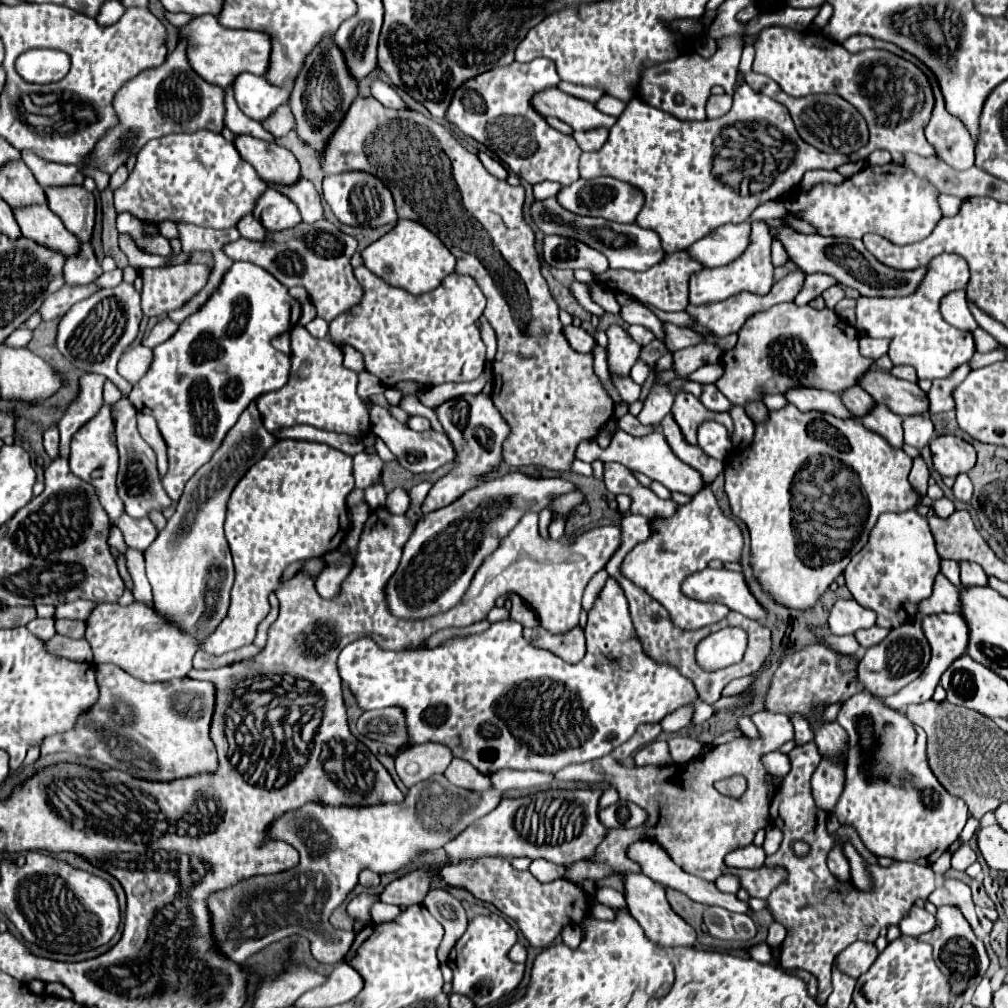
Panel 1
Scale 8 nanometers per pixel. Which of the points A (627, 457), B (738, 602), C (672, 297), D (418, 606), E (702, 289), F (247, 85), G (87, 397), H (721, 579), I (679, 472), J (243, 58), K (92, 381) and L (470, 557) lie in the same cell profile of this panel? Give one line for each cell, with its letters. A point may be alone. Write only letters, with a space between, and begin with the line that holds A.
A I
B H
C
D L
E
F
G K
J

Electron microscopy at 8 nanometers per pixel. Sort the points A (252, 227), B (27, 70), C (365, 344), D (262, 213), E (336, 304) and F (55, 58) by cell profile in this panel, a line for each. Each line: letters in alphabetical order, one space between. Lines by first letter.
A
B F
C
D
E

